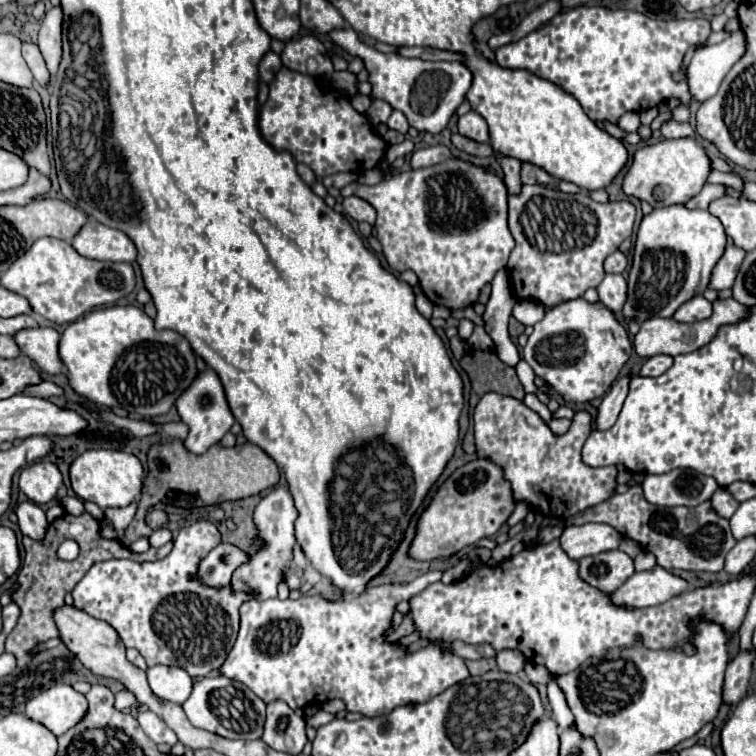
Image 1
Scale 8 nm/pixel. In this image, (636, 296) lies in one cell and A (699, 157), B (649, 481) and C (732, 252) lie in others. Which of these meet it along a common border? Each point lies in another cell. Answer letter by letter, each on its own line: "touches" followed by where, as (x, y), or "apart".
A: touches (668, 206)
B: apart
C: touches (715, 265)

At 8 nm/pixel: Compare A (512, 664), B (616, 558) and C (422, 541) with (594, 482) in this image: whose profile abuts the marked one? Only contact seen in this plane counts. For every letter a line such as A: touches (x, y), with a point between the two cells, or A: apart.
A: apart
B: apart
C: touches (502, 474)

